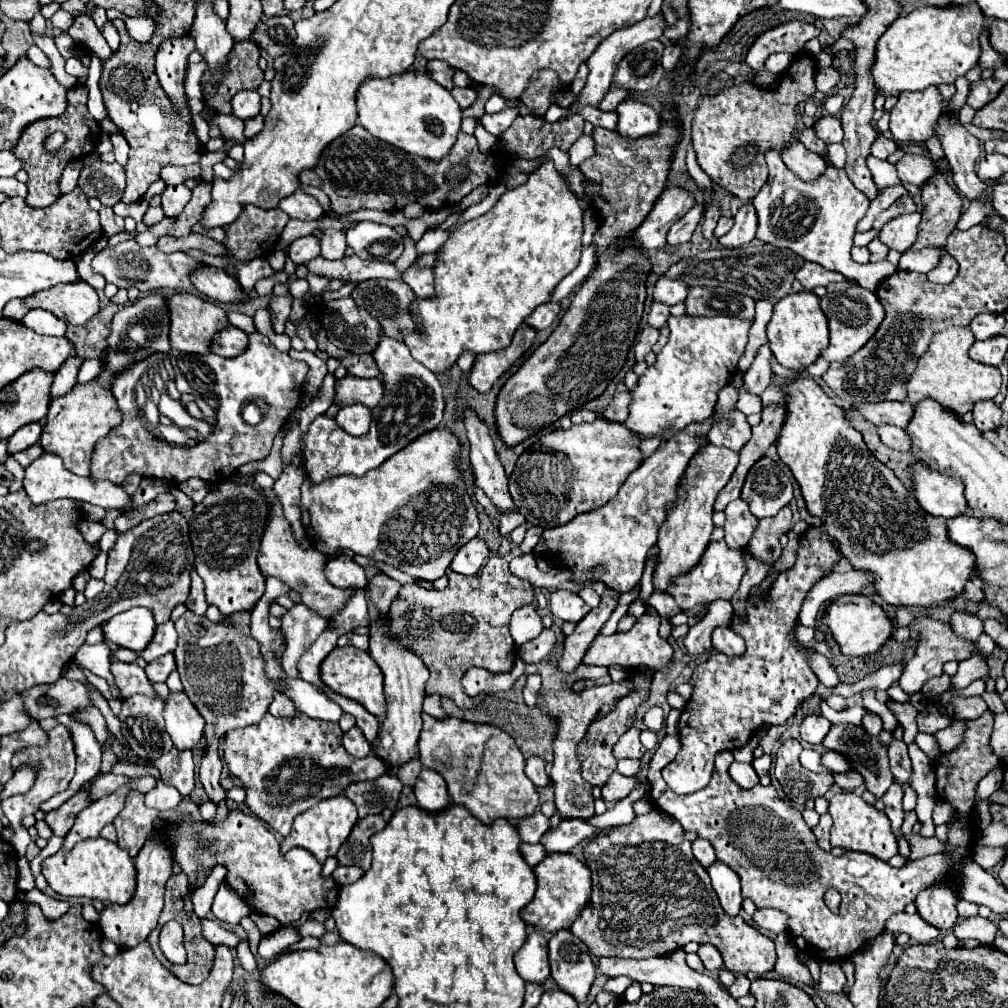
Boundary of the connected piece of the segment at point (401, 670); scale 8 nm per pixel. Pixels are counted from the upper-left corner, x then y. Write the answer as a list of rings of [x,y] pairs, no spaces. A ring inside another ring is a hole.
[[[380,619],[378,623],[370,625],[370,649],[368,651],[384,673],[384,695],[388,701],[388,713],[378,733],[380,743],[376,739],[372,749],[378,757],[388,761],[396,769],[400,763],[406,763],[416,755],[416,745],[418,745],[418,737],[422,731],[422,703],[426,697],[424,685],[428,681],[428,669],[422,663],[422,659],[402,649],[398,641],[390,639],[386,631],[386,619]]]

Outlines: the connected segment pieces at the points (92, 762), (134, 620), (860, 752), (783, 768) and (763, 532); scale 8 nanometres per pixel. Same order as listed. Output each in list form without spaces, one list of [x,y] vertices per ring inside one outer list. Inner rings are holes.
[[[58,715],[56,717],[62,725],[68,727],[70,735],[72,735],[72,743],[74,743],[74,753],[76,753],[76,775],[70,783],[70,787],[64,793],[54,795],[52,799],[48,799],[42,805],[42,811],[52,811],[58,809],[64,801],[68,801],[78,789],[82,789],[86,783],[94,781],[100,773],[100,765],[102,765],[102,745],[100,741],[94,737],[94,731],[90,729],[88,723],[80,723],[76,719],[72,719],[70,715]]]
[[[132,607],[120,615],[114,615],[108,623],[102,625],[106,639],[120,647],[128,647],[134,651],[144,651],[148,643],[154,639],[156,621],[150,609]]]
[[[832,725],[830,733],[822,741],[824,747],[844,753],[852,763],[852,769],[864,775],[864,785],[876,797],[882,797],[894,775],[888,767],[886,749],[880,745],[878,737],[870,739],[862,727],[854,725]]]
[[[798,739],[782,741],[782,745],[776,751],[774,771],[786,797],[794,805],[804,805],[808,799],[824,797],[826,791],[834,785],[834,779],[830,775],[818,775],[804,769],[798,761],[800,751],[796,749],[802,749]],[[782,749],[784,749],[784,759],[782,759]]]
[[[786,505],[782,511],[770,519],[760,519],[754,539],[746,547],[754,557],[772,563],[780,557],[782,547],[780,547],[780,535],[788,533],[792,527],[792,507]]]

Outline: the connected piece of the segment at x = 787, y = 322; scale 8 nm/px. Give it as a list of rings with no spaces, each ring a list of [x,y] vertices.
[[[800,291],[782,297],[774,305],[772,319],[768,323],[770,349],[780,365],[800,371],[820,357],[820,351],[828,345],[828,319],[820,309],[820,297],[814,291]]]

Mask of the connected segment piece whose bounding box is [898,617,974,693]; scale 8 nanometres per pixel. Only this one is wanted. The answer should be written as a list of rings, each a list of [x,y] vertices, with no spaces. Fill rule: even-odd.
[[[924,617],[916,623],[916,629],[920,633],[918,637],[918,647],[916,647],[916,655],[912,661],[908,661],[904,665],[904,671],[900,675],[900,687],[906,691],[906,693],[914,693],[914,691],[920,691],[924,681],[930,679],[930,677],[936,677],[936,675],[942,675],[942,665],[946,661],[962,661],[966,657],[970,657],[974,653],[974,645],[972,643],[966,643],[966,639],[958,639],[958,635],[954,635],[954,631],[950,629],[950,625],[942,623],[942,621],[936,621],[932,617]]]

